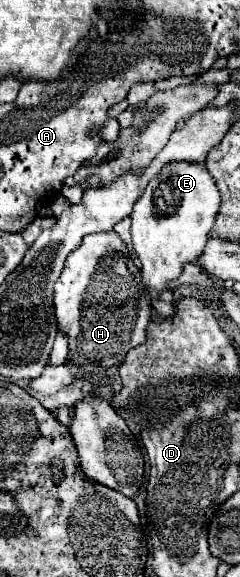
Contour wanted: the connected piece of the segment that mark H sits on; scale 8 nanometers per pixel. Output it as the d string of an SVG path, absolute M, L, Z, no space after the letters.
M108 231L86 235L82 245L68 255L64 271L54 285L54 311L58 331L62 331L68 337L66 365L76 367L84 377L98 375L102 369L120 365L130 349L146 341L146 327L152 311L150 299L144 291L144 285L140 283L140 271L132 263L128 249L124 241L118 237L118 233Z

